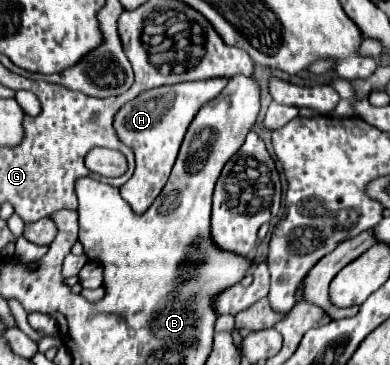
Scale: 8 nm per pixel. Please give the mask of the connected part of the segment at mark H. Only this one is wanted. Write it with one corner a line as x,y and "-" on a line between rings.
228,78
158,86
142,92
140,96
136,96
136,100
130,100
128,104
124,104
124,108
116,112
114,132
120,138
120,142
132,148
136,156
134,176
124,186
120,186
120,194
136,214
144,214
152,206
158,192
164,188
174,166
176,152
180,148
180,140
184,138
184,132
188,130
192,116
196,116
196,112
200,110
200,104
206,104
208,100
218,96
226,82

